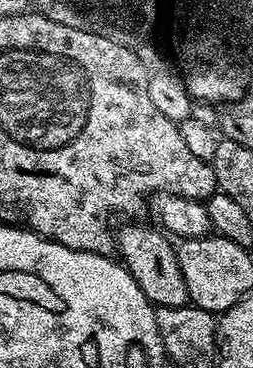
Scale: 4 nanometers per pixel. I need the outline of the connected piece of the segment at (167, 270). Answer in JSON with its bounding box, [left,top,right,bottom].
[114,225,188,307]

